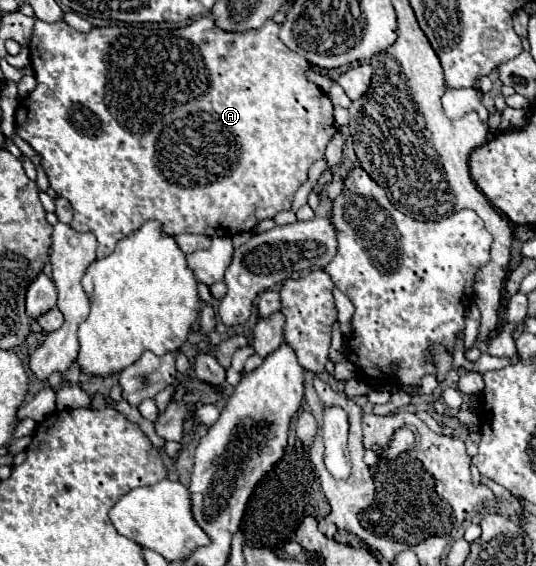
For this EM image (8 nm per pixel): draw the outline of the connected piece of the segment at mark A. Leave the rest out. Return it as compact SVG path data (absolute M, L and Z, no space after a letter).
M204 16L190 26L174 30L148 30L142 26L106 26L94 28L84 34L70 28L66 22L42 22L36 20L30 38L30 62L36 74L38 86L32 94L20 100L16 110L18 134L42 154L42 168L50 180L50 186L58 196L70 200L74 208L72 228L78 232L94 232L98 238L98 258L106 258L114 252L118 240L140 228L148 220L158 220L164 232L170 236L178 234L204 234L204 236L234 236L250 232L258 222L274 218L278 212L290 210L296 190L308 180L308 170L316 160L324 158L324 150L332 136L338 132L330 98L306 78L310 64L300 54L294 54L280 38L280 24L266 20L260 30L246 32L224 32L216 26L212 16Z

